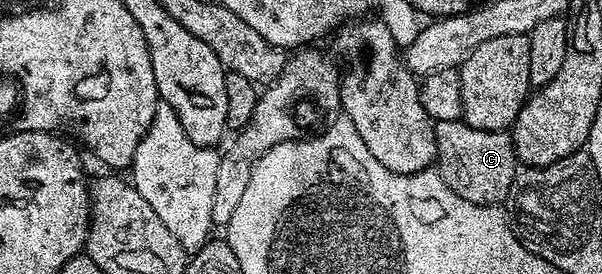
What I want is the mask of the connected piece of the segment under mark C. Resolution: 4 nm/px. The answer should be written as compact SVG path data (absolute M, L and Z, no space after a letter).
M442 120L435 123L436 128L436 156L438 159L439 177L445 187L452 190L462 200L470 200L479 206L495 206L503 203L503 198L513 193L518 177L518 159L516 148L512 143L511 133L502 130L479 130L469 126L467 122L461 120Z

